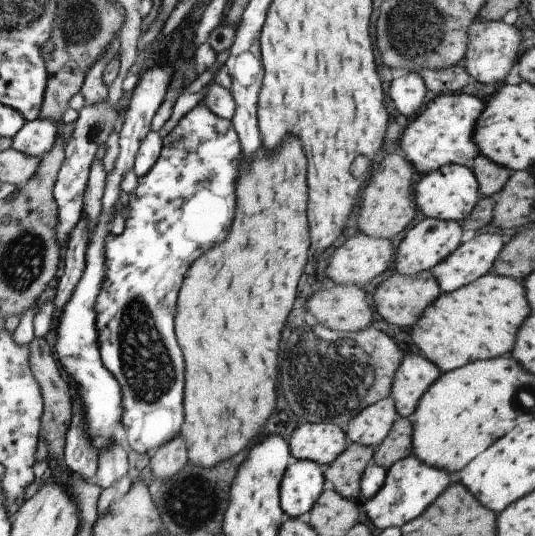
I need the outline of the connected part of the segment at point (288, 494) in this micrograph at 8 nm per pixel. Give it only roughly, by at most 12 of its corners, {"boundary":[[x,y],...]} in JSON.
{"boundary":[[297,460],[281,482],[289,517],[311,512],[323,493],[325,468]]}

